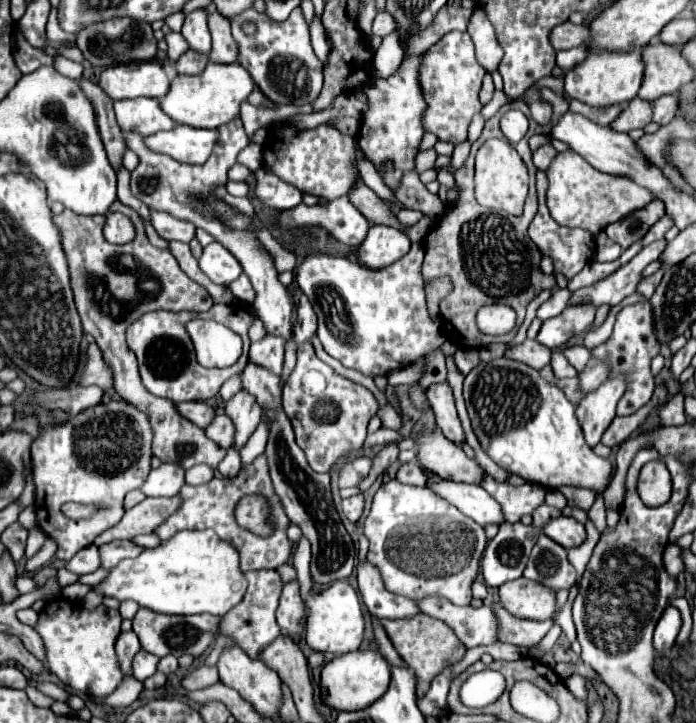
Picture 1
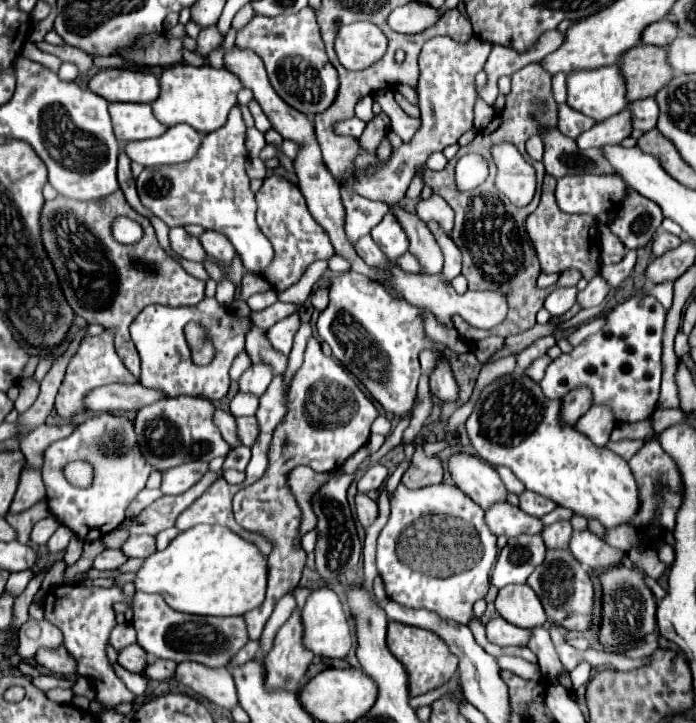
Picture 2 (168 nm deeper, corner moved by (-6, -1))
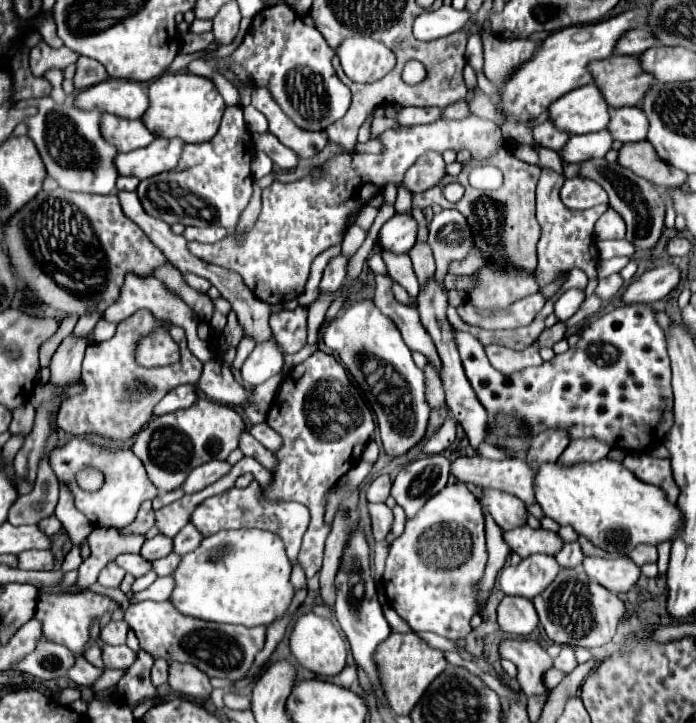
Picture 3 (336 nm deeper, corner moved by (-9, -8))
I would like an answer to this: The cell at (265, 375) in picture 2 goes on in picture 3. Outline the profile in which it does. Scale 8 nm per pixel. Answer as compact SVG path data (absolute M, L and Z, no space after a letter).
M261 342L249 354L241 368L241 376L247 384L257 386L279 374L283 368L283 350L279 350L277 342Z

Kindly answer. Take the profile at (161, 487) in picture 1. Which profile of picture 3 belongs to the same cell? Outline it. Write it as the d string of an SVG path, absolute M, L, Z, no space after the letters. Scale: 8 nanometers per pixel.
M223 460L223 462L205 462L203 466L197 466L197 468L189 474L189 478L187 478L185 484L183 484L183 490L185 490L187 494L199 492L199 490L203 490L205 486L213 484L215 480L219 480L221 476L229 474L229 470L231 470L231 464L229 464L227 460Z

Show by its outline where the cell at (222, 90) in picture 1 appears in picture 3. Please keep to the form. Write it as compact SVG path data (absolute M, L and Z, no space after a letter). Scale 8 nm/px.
M167 72L149 86L151 106L143 114L141 122L155 134L155 138L183 138L183 142L207 142L219 130L219 122L225 110L225 102L207 78L189 72Z

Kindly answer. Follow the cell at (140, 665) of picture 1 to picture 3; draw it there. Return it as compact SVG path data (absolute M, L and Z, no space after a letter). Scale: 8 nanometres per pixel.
M103 646L101 658L105 668L129 668L135 662L137 654L127 646Z

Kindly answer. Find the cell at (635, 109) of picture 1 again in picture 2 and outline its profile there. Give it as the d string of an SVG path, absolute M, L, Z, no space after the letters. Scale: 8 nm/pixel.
M624 109L622 113L596 123L596 127L592 127L590 131L584 131L576 139L576 143L580 149L614 145L614 143L622 143L626 137L630 137L630 133L632 133L632 113Z

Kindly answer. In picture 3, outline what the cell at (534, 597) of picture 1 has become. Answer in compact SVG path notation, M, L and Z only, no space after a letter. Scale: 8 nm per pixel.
M505 596L497 608L497 618L501 630L515 636L527 636L539 624L533 602L521 596Z

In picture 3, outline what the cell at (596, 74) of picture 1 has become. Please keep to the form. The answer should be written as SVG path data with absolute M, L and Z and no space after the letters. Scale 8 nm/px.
M595 84L567 92L549 106L549 120L557 130L569 134L589 134L605 130L609 124L609 106Z

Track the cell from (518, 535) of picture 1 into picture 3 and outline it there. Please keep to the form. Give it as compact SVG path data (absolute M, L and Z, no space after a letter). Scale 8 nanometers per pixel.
M535 554L523 558L519 566L505 566L499 572L499 584L501 590L509 596L523 596L533 600L555 580L557 572L559 564L553 556Z

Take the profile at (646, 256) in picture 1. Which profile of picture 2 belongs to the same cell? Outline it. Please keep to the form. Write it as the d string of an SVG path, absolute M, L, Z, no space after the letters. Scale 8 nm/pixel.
M660 231L660 233L658 233L658 237L654 239L652 253L654 253L654 257L660 257L662 253L666 253L666 251L670 251L670 249L678 247L678 245L680 245L680 237L670 235L670 233L666 233L666 231Z

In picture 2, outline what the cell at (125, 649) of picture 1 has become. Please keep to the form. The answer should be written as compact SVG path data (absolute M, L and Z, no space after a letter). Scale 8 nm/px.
M122 623L122 625L116 625L114 631L110 633L110 645L116 649L116 651L122 651L124 647L136 643L136 631L130 623Z

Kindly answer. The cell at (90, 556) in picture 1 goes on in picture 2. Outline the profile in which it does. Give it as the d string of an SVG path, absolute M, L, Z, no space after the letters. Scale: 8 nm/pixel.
M106 549L94 559L92 567L98 571L112 571L118 569L122 563L126 563L126 557L122 555L120 549Z

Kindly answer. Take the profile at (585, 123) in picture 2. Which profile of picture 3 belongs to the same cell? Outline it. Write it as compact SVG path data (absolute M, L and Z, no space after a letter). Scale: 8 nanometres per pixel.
M543 122L533 128L533 150L537 148L549 148L549 150L559 150L565 142L569 140L567 132L559 132L551 122Z

